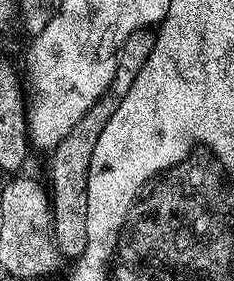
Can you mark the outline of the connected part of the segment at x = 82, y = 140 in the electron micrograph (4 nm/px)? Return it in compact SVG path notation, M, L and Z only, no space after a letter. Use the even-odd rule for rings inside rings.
M137 29L127 37L127 43L117 52L115 75L103 91L103 95L71 127L69 134L51 151L53 159L49 163L51 175L48 186L51 188L52 232L53 242L62 258L76 259L87 251L87 175L91 171L91 155L95 155L95 143L99 143L99 135L103 135L103 127L115 115L119 103L123 103L123 95L131 91L131 83L135 83L135 75L143 71L143 63L147 63L147 55L153 50L154 34L149 29Z

